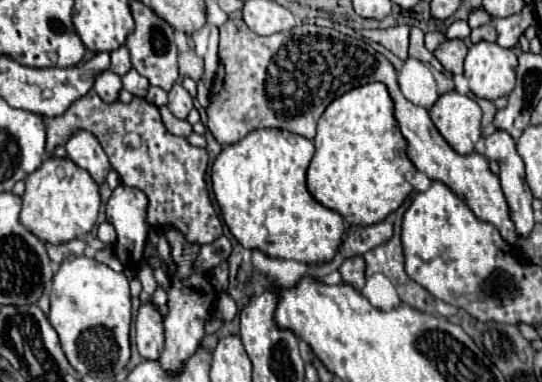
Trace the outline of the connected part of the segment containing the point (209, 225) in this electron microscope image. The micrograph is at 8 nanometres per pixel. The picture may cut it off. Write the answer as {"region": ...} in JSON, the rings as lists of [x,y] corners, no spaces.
{"region":[[[90,89],[64,115],[52,119],[44,117],[44,123],[48,127],[46,157],[54,157],[54,149],[68,143],[68,135],[74,135],[76,131],[92,131],[104,147],[120,181],[148,197],[146,223],[150,227],[178,229],[190,245],[206,245],[222,235],[222,223],[210,203],[204,181],[208,167],[206,149],[194,147],[184,137],[168,133],[156,105],[142,97],[134,97],[130,103],[104,103],[96,91]]]}

